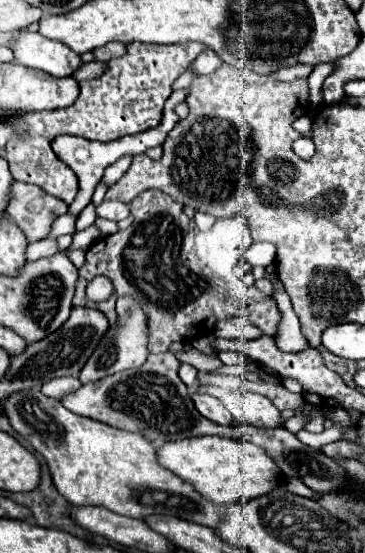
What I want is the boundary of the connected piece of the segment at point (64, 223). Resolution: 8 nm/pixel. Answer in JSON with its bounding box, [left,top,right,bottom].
[51,213,77,239]

